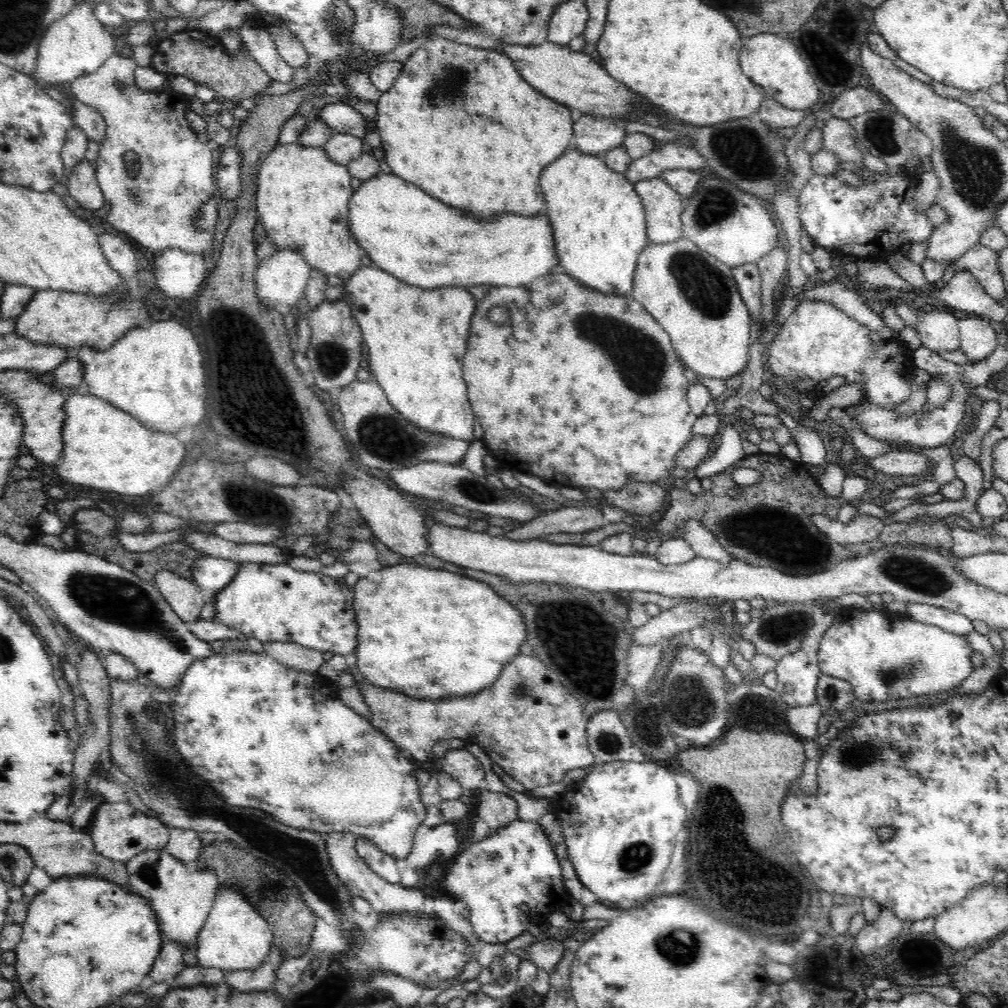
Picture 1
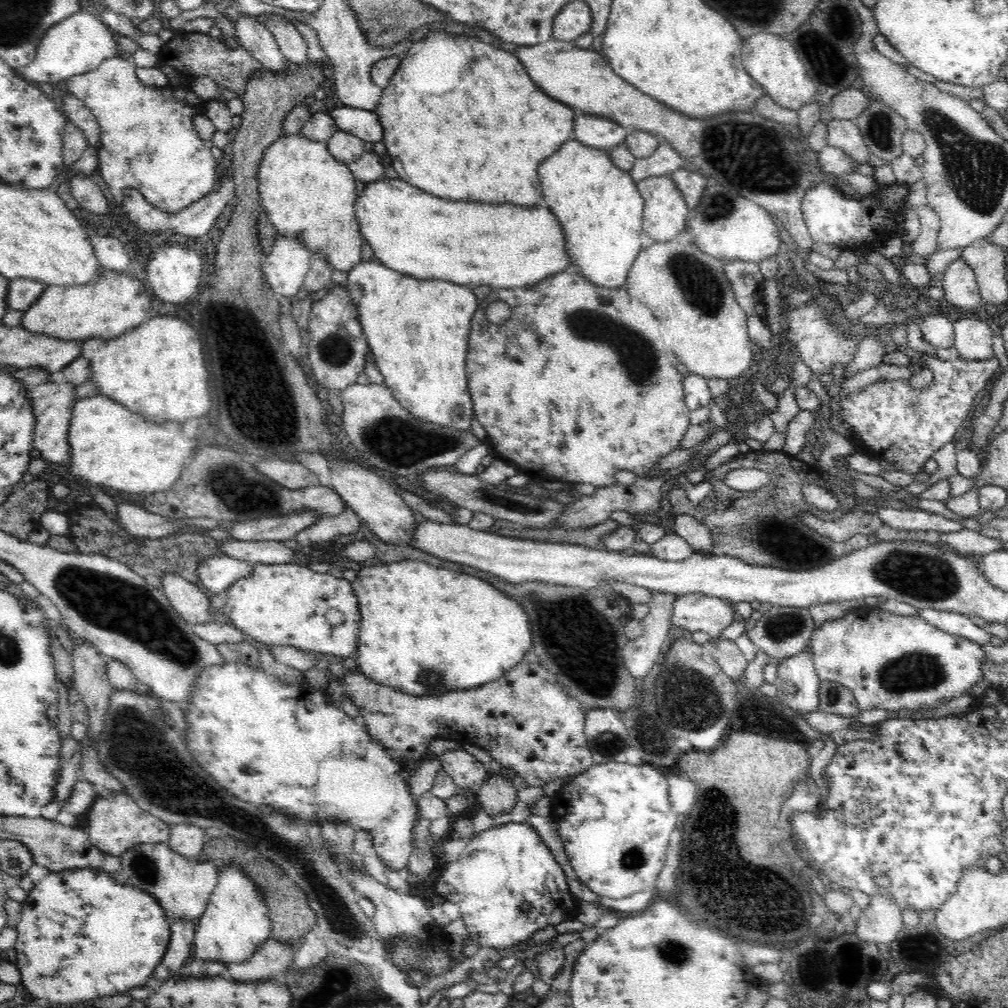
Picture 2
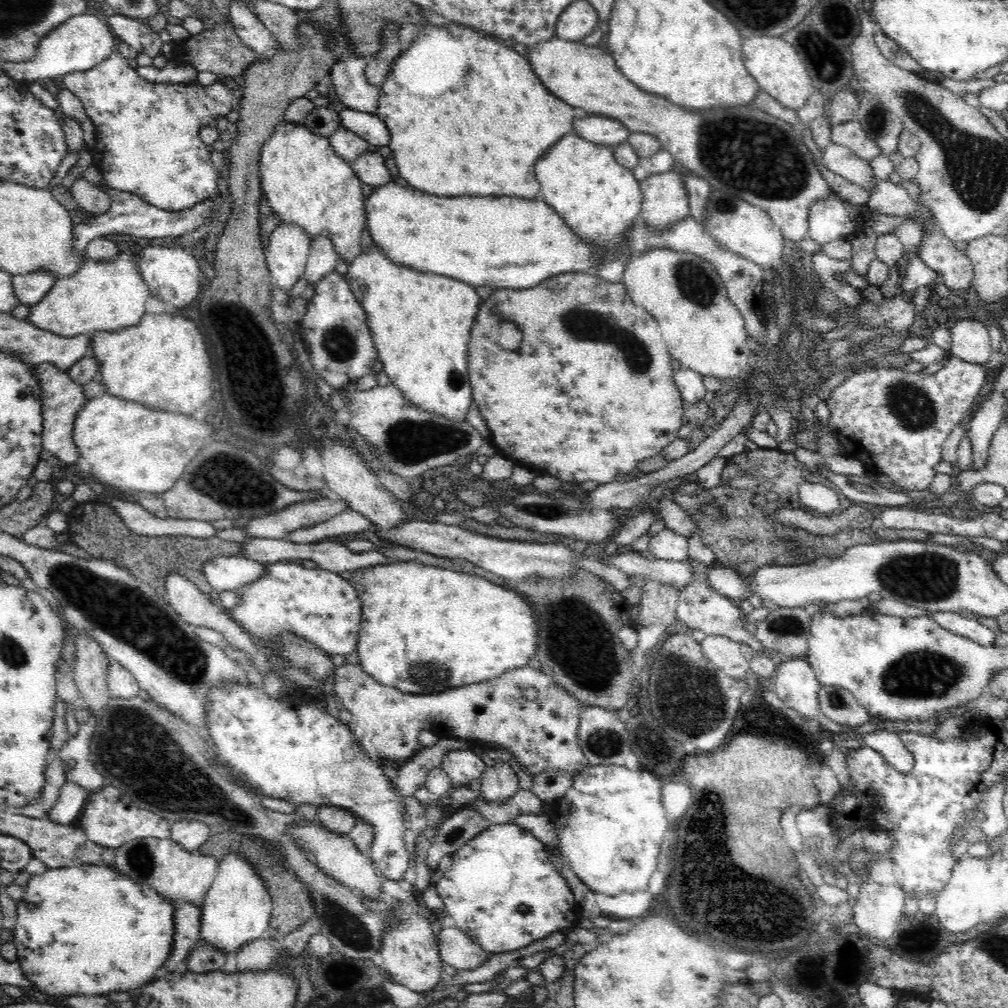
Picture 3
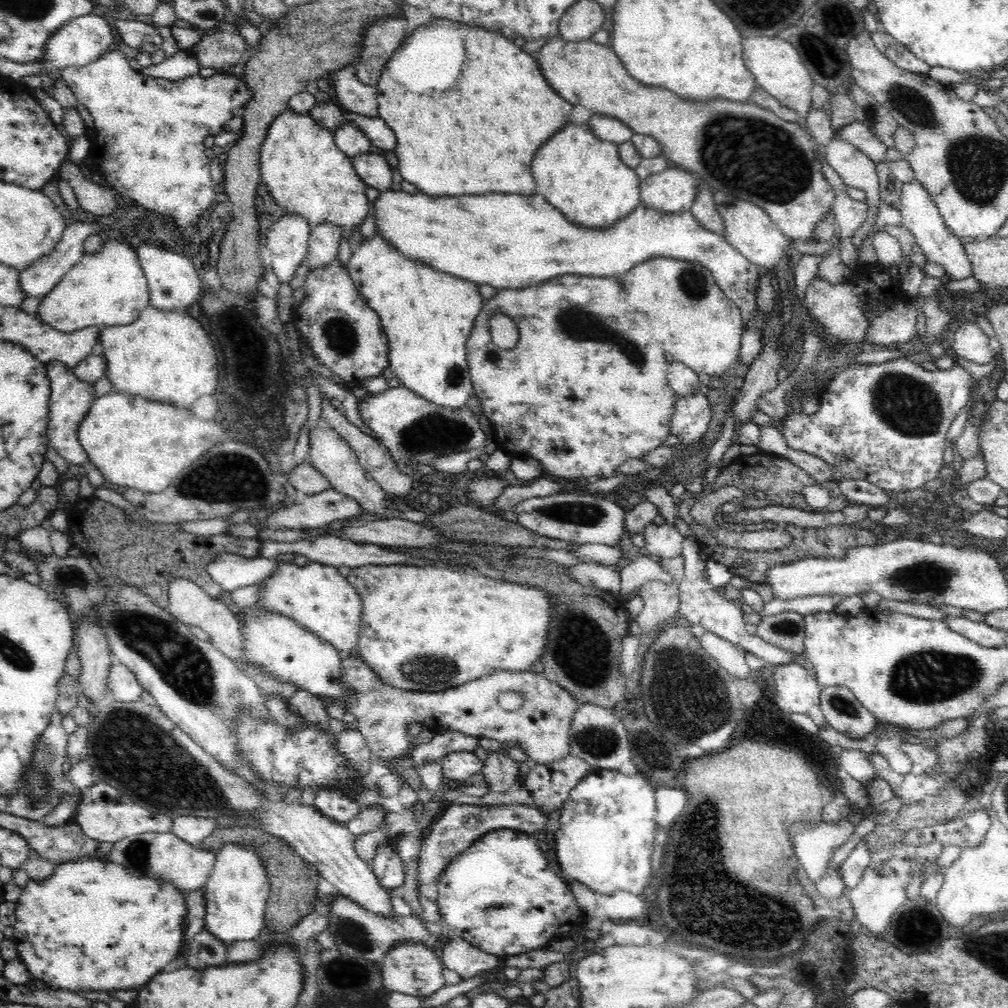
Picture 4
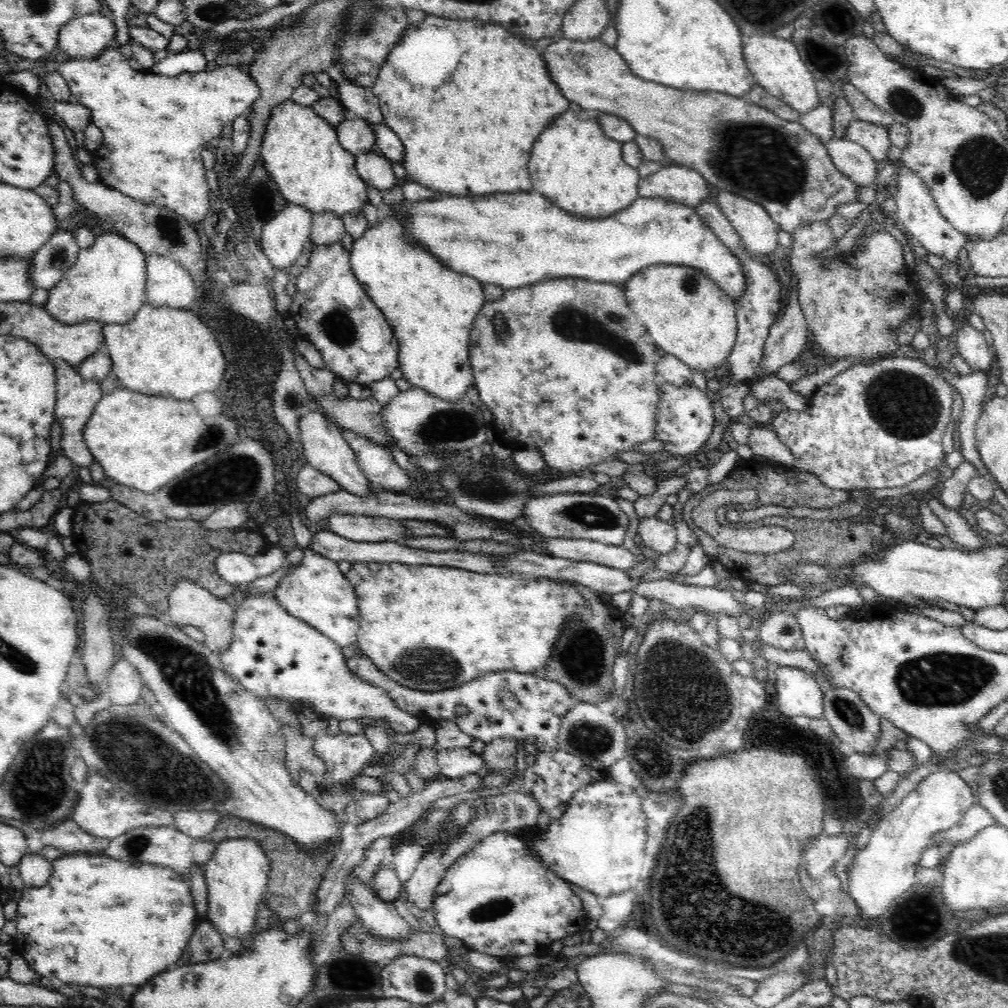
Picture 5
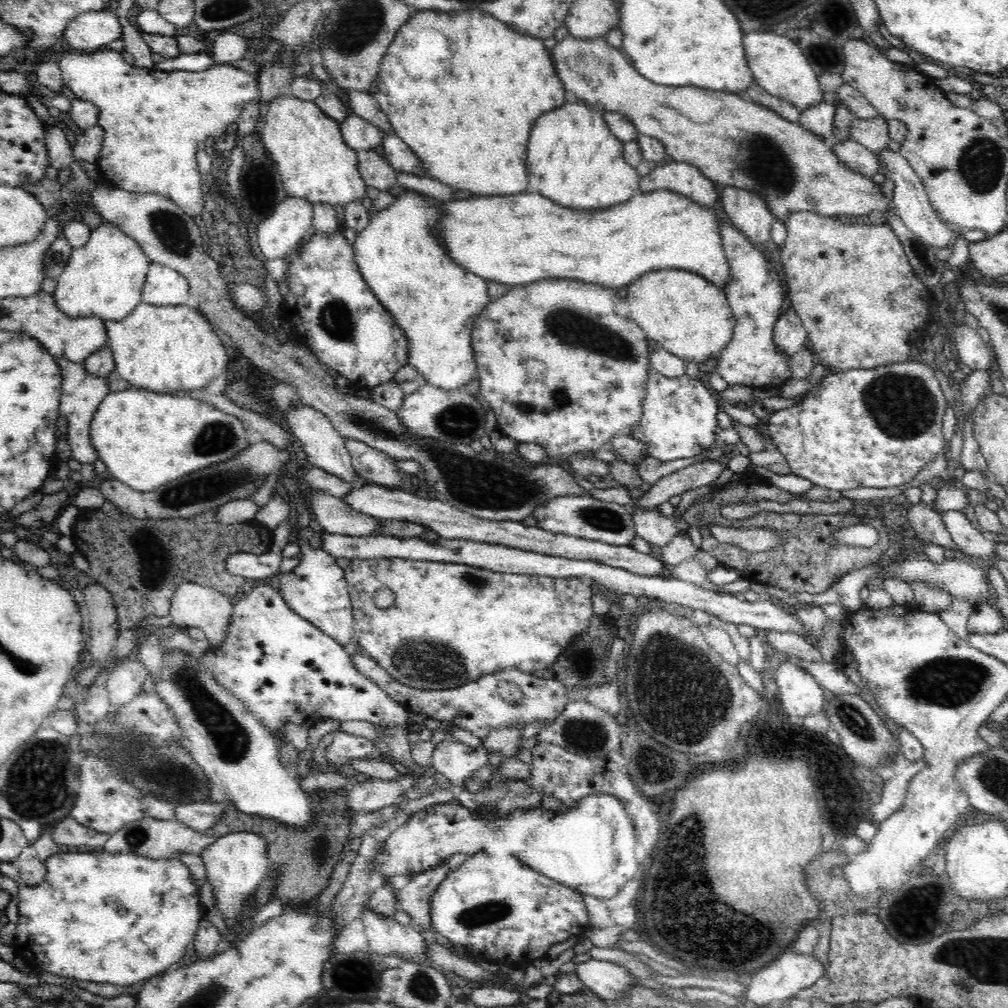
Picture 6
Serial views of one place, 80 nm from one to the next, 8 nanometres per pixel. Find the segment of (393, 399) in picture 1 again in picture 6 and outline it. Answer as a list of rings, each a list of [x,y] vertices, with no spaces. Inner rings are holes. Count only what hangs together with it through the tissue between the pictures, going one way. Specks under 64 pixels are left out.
[[[403,189],[395,203],[371,215],[369,225],[357,234],[353,249],[366,285],[407,336],[408,365],[414,366],[428,384],[450,392],[466,386],[477,374],[471,334],[474,322],[492,299],[488,282],[458,268],[435,236],[438,214],[441,214],[437,204],[436,199],[423,199],[414,190]]]

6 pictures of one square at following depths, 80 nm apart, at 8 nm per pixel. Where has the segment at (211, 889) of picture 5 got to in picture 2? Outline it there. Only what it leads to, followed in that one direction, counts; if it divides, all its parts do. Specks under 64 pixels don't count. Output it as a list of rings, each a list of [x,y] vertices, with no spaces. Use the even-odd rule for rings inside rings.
[[[226,866],[214,892],[210,894],[209,904],[204,915],[195,926],[193,940],[195,954],[200,960],[232,963],[246,962],[256,954],[256,950],[270,939],[271,920],[265,898],[259,893],[253,880],[250,880],[237,866]]]

